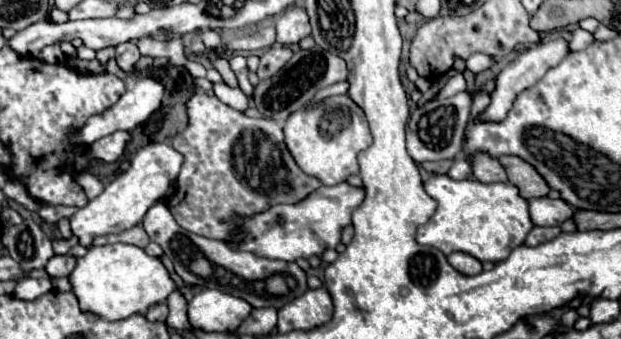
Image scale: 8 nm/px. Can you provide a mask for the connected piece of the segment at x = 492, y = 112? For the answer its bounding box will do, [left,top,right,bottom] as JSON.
[477,40,569,122]

